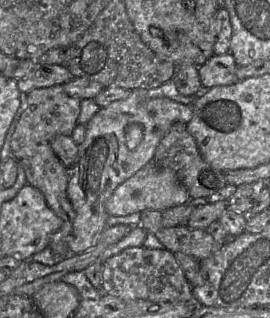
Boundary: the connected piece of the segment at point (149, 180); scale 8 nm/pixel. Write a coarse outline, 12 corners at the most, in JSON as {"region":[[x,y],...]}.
{"region":[[150,162],[116,188],[109,216],[190,201],[172,169]]}

